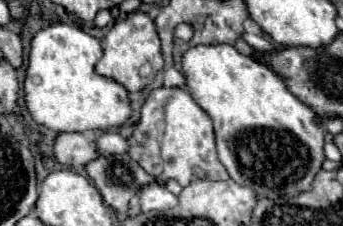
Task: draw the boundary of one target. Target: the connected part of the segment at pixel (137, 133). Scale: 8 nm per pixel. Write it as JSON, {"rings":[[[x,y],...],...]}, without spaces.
{"rings":[[[163,86],[147,96],[141,108],[141,120],[129,138],[129,156],[139,162],[147,174],[159,180],[177,178],[181,186],[187,186],[197,176],[207,180],[229,180],[227,170],[217,158],[211,118],[183,88]]]}

